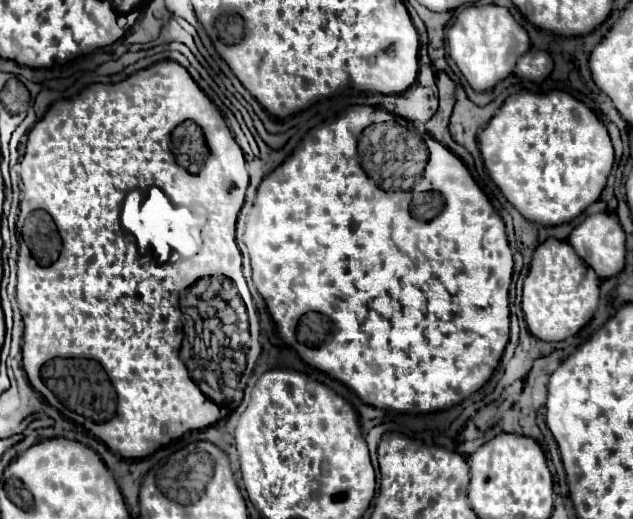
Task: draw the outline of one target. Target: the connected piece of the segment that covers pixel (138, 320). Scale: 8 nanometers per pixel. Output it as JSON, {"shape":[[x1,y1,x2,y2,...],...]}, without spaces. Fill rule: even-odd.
{"shape":[[161,61,161,63,155,63,155,65,151,65,151,67,149,67,149,69,142,69,142,70,139,70,139,71,137,71,137,72,135,72,135,73,134,73,134,74,132,74,132,75,131,75,131,76,129,76,129,77,127,77,127,78,126,78,126,79,124,79,124,80,123,80,123,81,120,81,120,82,118,82,118,83,108,83,108,84,103,84,103,83,95,83,95,84,92,84,92,85,89,85,89,86,87,86,87,87,86,87,86,88,84,88,84,89,83,89,83,90,82,90,82,91,81,91,81,92,80,92,80,93,79,93,79,94,78,94,78,95,76,95,76,96,75,96,75,97,73,97,73,98,71,98,71,99,62,99,62,100,58,100,58,101,57,101,57,103,53,103,53,105,51,105,51,109,49,109,49,111,47,111,47,113,45,113,45,117,43,117,43,119,41,119,41,121,37,121,37,123,35,123,35,127,33,127,33,129,31,129,31,133,29,133,29,141,27,141,27,153,25,153,25,155,23,155,23,161,21,161,21,171,19,171,19,177,21,177,21,179,20,179,20,190,21,190,21,184,22,184,22,182,21,182,21,181,23,181,23,201,20,201,20,213,19,213,19,216,18,216,18,220,17,220,17,223,16,223,16,227,17,227,17,234,18,234,18,240,19,240,19,244,20,244,20,249,19,249,19,255,18,255,18,259,17,259,17,303,19,303,19,309,21,309,21,315,23,315,23,323,25,323,25,333,23,333,23,369,25,369,25,373,27,373,27,377,29,377,29,383,31,383,31,385,33,385,33,387,35,387,35,389,37,389,37,392,39,392,39,393,40,393,40,394,41,394,41,395,42,395,42,397,43,397,43,398,44,398,44,399,45,399,45,401,46,401,46,402,47,402,47,403,48,403,48,404,49,404,49,405,50,405,50,406,52,406,52,407,54,407,54,408,56,408,56,409,59,409,59,413,61,413,61,415,65,415,65,417,67,417,67,419,71,419,71,421,75,421,75,423,79,423,79,425,83,425,83,427,85,427,85,429,87,429,87,431,91,431,91,433,93,433,93,435,95,435,95,437,99,437,99,439,101,439,101,441,103,441,103,443,105,443,105,445,107,445,107,447,109,447,109,449,111,449,111,451,113,451,113,453,117,453,117,455,121,455,121,457,123,457,123,458,125,458,125,459,142,459,142,458,146,458,146,457,149,457,149,456,150,456,150,455,153,455,153,453,155,453,155,452,156,452,156,451,157,451,157,450,158,450,158,449,160,449,160,448,161,448,161,447,163,447,163,445,169,445,169,443,171,443,171,442,172,442,172,441,175,441,175,440,177,440,177,439,180,439,180,438,181,438,181,437,182,437,182,436,183,436,183,435,184,435,184,434,186,434,186,433,187,433,187,432,189,432,189,431,193,431,193,429,205,429,205,427,209,427,209,425,213,425,213,423,217,423,217,422,218,422,218,421,219,421,219,420,220,420,220,419,221,419,221,418,222,418,222,417,221,417,221,415,220,415,220,407,219,407,219,406,218,406,218,405,217,405,217,404,216,404,216,403,213,403,213,402,211,402,211,401,209,401,209,399,208,399,208,398,207,398,207,397,206,397,206,396,205,396,205,395,204,395,204,394,203,394,203,393,202,393,202,391,201,391,201,390,200,390,200,389,199,389,199,387,197,387,197,385,195,385,195,383,193,383,193,381,191,381,191,377,189,377,189,373,187,373,187,367,185,367,185,365,183,365,183,361,181,361,181,359,179,359,179,349,181,349,181,341,183,341,183,335,181,335,181,333,179,333,179,329,177,329,177,323,179,323,179,317,181,317,181,311,179,311,179,293,181,293,181,291,183,291,183,277,175,277,175,257,171,257,171,265,159,265,159,261,155,261,155,257,151,257,151,253,139,253,139,247,137,247,137,241,135,241,135,237,131,237,131,235,129,235,129,233,125,233,125,229,123,229,123,225,121,225,121,209,123,209,123,199,125,199,125,195,127,195,127,193,129,193,129,189,141,189,141,187,151,187,151,185,159,185,159,189,163,189,163,191,165,191,165,193,167,193,167,195,169,195,169,197,171,197,171,201,175,201,175,205,195,205,195,203,199,203,199,205,203,205,203,207,205,207,205,209,207,209,207,221,205,221,205,225,215,225,215,229,205,229,205,227,203,227,203,229,201,229,201,231,223,231,223,233,235,233,235,221,237,221,237,215,239,215,239,209,241,209,241,205,243,205,243,199,245,199,245,191,247,191,247,185,249,185,249,175,247,175,247,165,246,165,246,161,247,161,247,160,246,160,246,159,245,159,245,157,243,157,243,151,241,151,241,147,239,147,239,145,237,145,237,143,235,143,235,138,234,138,234,136,233,136,233,134,232,134,232,132,231,132,231,130,230,130,230,128,229,128,229,126,228,126,228,124,227,124,227,123,226,123,226,121,225,121,225,119,224,119,224,117,223,117,223,116,224,116,224,115,222,115,222,114,224,114,224,112,221,112,221,111,220,111,220,110,219,110,219,108,218,108,218,107,217,107,217,106,216,106,216,105,215,105,215,103,214,103,214,102,213,102,213,101,212,101,212,100,211,100,211,99,210,99,210,98,209,98,209,96,208,96,208,95,207,95,207,94,206,94,206,93,205,93,205,92,204,92,204,91,203,91,203,89,201,89,201,88,200,88,200,87,199,87,199,85,197,85,197,83,195,83,195,81,193,81,193,79,191,79,191,75,189,75,189,73,187,73,187,69,185,69,185,67,181,67,181,65,179,65,179,63,175,63,175,61],[25,231,57,231,57,235,61,235,61,239,63,239,63,251,61,251,61,257,59,257,59,259,57,259,57,261,55,261,55,263,53,263,53,265,49,265,49,267,39,267,39,265,37,265,37,261,35,261,35,257,33,257,33,254,32,254,32,253,31,253,31,249,29,249,29,245,27,245,27,243,25,243,25,239,23,239,23,233,25,233]]}

